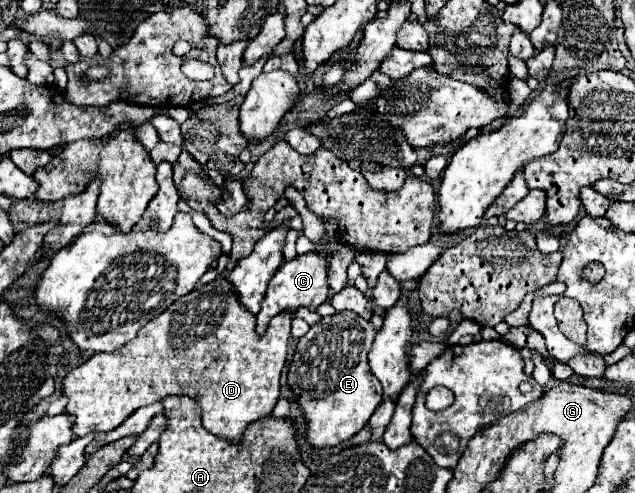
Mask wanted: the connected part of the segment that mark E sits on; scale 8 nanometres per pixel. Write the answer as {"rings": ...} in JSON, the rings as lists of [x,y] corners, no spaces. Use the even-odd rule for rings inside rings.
{"rings":[[[344,310],[324,316],[306,336],[298,340],[298,348],[288,370],[288,384],[298,398],[308,422],[308,442],[312,446],[336,446],[360,432],[376,406],[382,402],[382,386],[370,372],[368,352],[382,322],[360,320],[354,312]]]}

